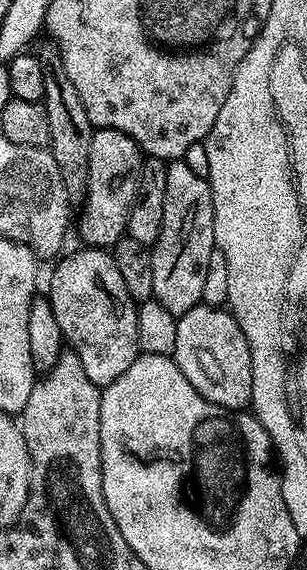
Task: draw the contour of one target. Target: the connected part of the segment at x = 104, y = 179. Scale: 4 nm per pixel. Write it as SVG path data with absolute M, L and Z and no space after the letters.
M96 129L90 139L90 159L88 160L88 187L83 194L84 210L80 213L80 237L85 246L108 249L115 246L128 231L128 216L138 200L140 192L140 174L142 172L142 154L140 148L122 131Z

